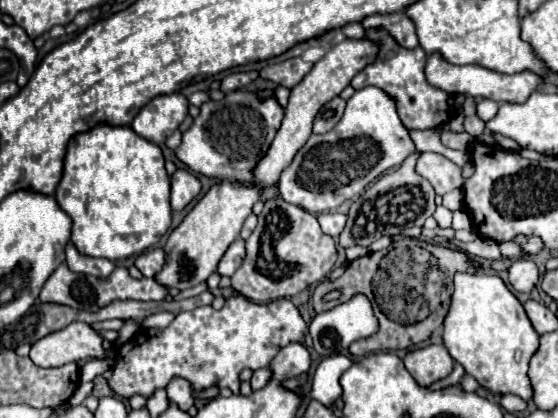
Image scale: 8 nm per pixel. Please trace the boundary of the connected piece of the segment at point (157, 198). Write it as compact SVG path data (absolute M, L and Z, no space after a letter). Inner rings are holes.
M96 126L90 132L76 134L68 142L64 158L64 174L54 192L60 208L72 218L72 244L80 254L106 260L126 260L142 254L160 242L172 222L170 208L170 178L164 168L162 150L142 136L136 136L128 126Z

